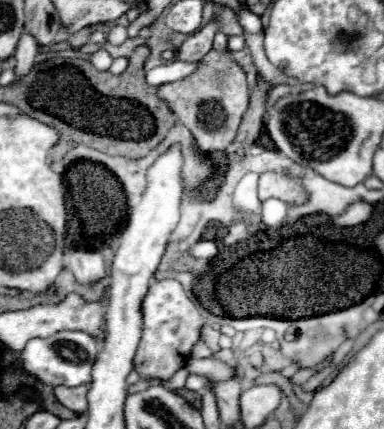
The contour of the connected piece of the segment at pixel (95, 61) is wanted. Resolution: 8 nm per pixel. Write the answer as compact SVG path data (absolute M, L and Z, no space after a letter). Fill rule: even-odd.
M100 48L100 50L96 50L94 54L90 54L90 64L96 68L96 70L100 70L100 72L106 72L106 70L110 70L110 66L112 66L112 56L104 50L104 48Z

